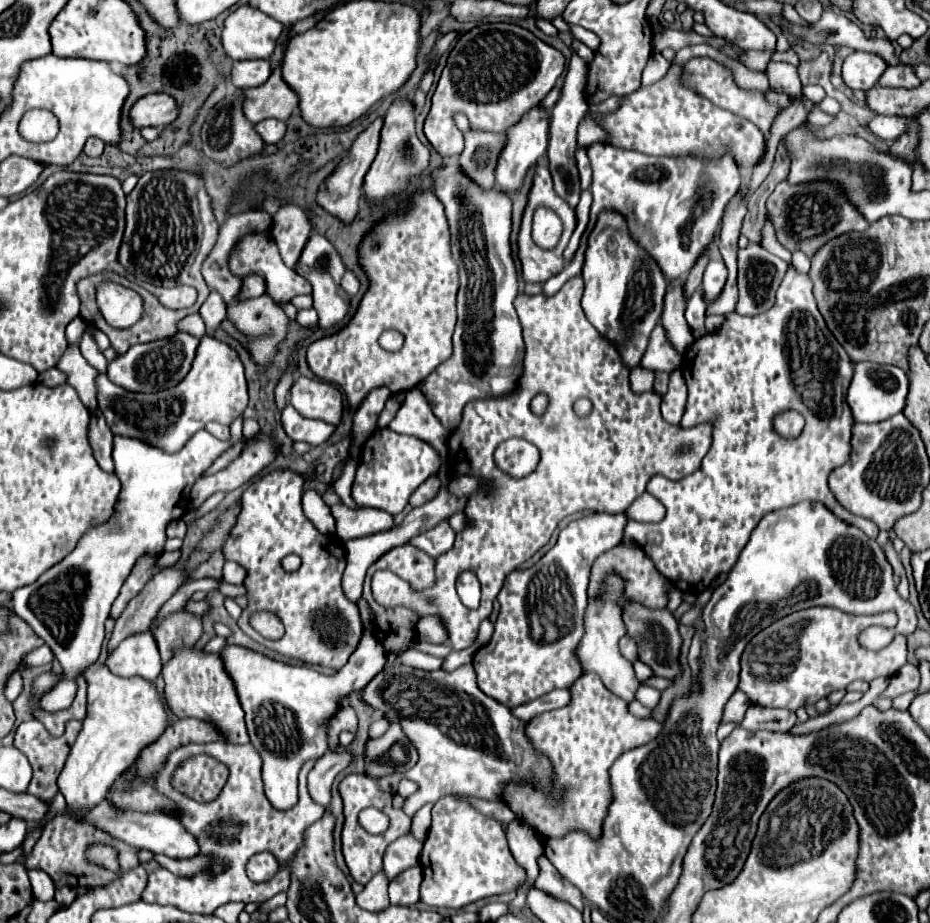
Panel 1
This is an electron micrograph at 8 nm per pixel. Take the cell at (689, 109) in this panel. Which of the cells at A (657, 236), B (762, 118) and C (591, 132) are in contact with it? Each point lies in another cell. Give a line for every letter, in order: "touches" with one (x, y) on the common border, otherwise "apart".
A: touches (678, 155)
B: touches (718, 105)
C: touches (602, 127)

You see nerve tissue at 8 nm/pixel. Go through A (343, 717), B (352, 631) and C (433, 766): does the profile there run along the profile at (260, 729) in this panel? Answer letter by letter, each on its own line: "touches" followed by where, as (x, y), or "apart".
A: touches (328, 726)
B: touches (344, 663)
C: touches (373, 677)

